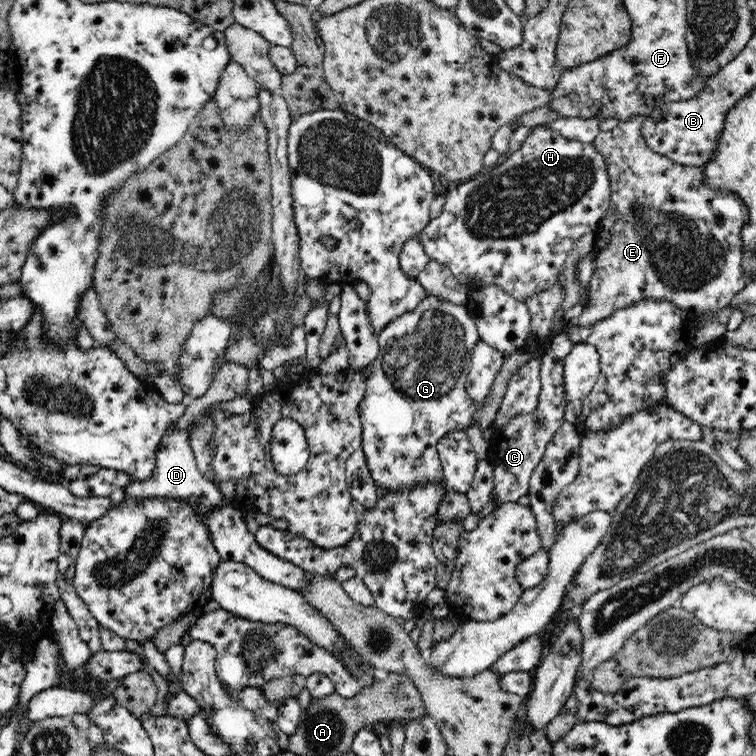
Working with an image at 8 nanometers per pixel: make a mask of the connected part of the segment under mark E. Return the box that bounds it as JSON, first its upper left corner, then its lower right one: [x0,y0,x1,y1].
[574,114,750,349]

